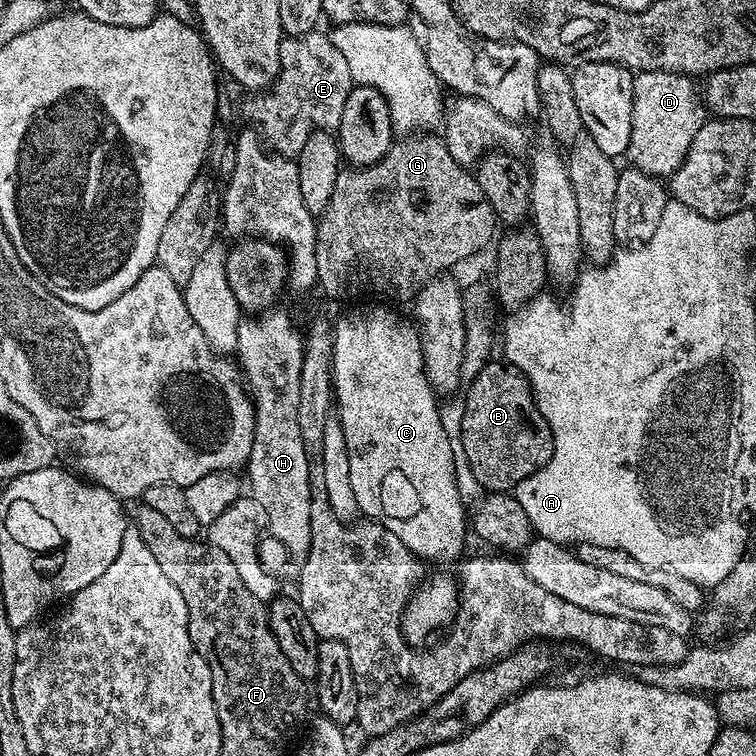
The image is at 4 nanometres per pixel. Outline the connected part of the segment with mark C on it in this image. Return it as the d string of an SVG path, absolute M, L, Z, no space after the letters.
M372 302L367 306L356 306L349 316L344 316L340 321L334 324L334 335L332 337L332 386L334 389L334 412L340 421L342 426L342 434L346 438L346 454L350 454L350 486L354 486L354 498L358 498L358 506L361 513L367 519L375 520L377 524L386 526L386 530L390 530L390 534L396 535L398 538L402 538L402 542L415 556L419 556L421 560L425 562L431 562L431 560L456 560L461 559L460 551L464 548L464 531L467 533L470 528L469 521L466 519L466 512L464 516L464 508L466 508L466 502L458 494L458 482L456 481L456 475L454 474L454 454L450 450L450 438L446 434L446 430L442 426L442 418L440 417L441 405L438 403L438 397L433 392L430 382L426 378L424 373L424 359L422 358L422 342L420 341L420 333L411 319L403 320L398 313L392 308L383 308L383 303Z

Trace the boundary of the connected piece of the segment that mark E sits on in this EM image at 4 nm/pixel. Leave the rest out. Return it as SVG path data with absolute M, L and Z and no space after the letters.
M317 30L307 32L305 36L288 36L280 42L280 73L276 83L263 94L253 95L252 100L244 104L244 112L249 116L251 123L258 129L261 137L266 141L271 151L280 156L296 158L316 129L339 129L342 118L342 106L346 106L346 98L353 88L350 78L350 66L346 66L346 58L334 46L331 35L322 34Z

